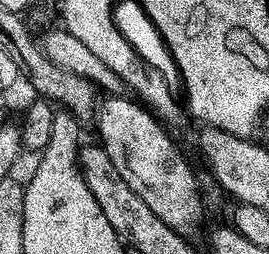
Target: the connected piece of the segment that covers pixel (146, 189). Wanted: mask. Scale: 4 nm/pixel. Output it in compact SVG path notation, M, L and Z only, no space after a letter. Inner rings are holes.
M109 96L104 99L99 110L101 122L100 145L104 146L107 156L115 163L115 169L123 175L123 180L131 184L131 192L135 192L171 228L176 234L193 236L201 226L201 217L205 210L201 207L201 186L197 183L197 174L189 167L185 154L173 143L173 138L164 130L162 123L140 101L128 102L125 96Z

